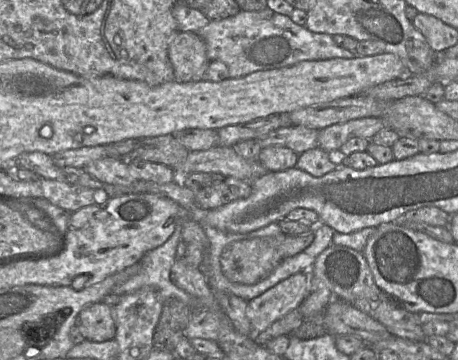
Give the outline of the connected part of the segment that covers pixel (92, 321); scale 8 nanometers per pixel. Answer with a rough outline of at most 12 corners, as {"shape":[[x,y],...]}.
{"shape":[[86,306],[78,326],[88,341],[114,339],[113,307]]}

